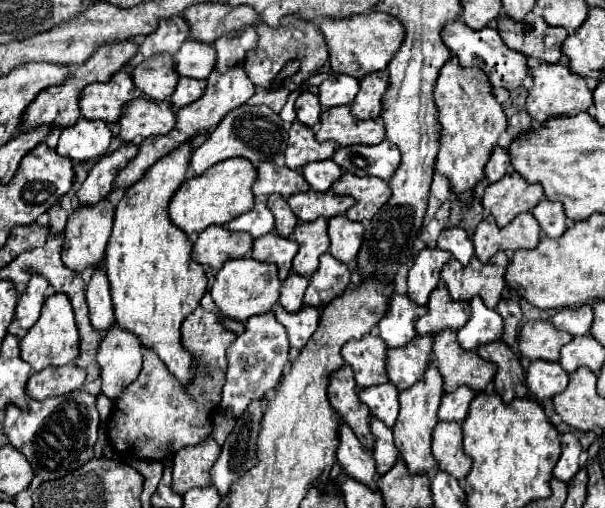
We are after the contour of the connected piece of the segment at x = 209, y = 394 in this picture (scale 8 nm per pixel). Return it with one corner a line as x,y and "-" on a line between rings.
198,307
182,323
182,339
184,347
202,365
194,383
184,389
178,379
174,379
174,375
166,371
166,365
158,359
158,355
154,355
154,351
142,349
142,373
130,387
126,387
124,395
118,397
108,421
108,439
112,443
114,437
116,451
134,455
138,459
166,461
172,459
174,453
180,451
180,447
198,445
210,435
210,415
220,403
220,389
226,379
226,349
236,339
236,335
222,325
222,319
220,315
216,315
216,311
206,311
204,307

